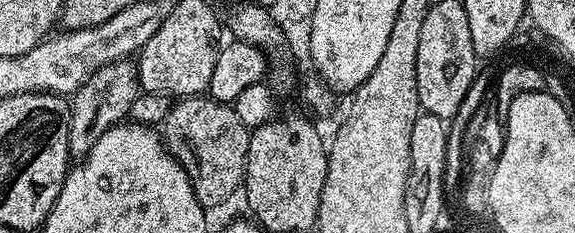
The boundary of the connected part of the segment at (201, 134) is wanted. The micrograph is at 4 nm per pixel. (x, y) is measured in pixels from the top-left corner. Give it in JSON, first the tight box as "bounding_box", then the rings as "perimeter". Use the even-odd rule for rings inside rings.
{"bounding_box":[160,97,251,209],"perimeter":[[[209,97],[179,98],[160,127],[170,156],[178,160],[184,173],[188,173],[188,181],[192,181],[196,197],[207,209],[228,202],[234,190],[243,186],[250,132],[251,128],[246,127],[240,117],[236,117],[231,104],[218,103]]]}

